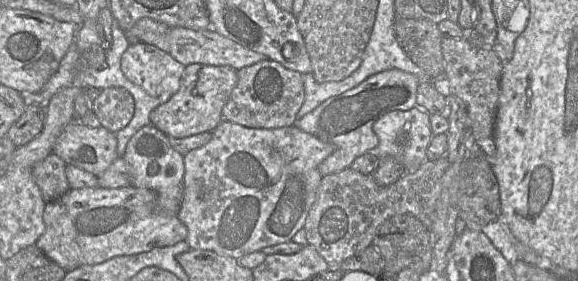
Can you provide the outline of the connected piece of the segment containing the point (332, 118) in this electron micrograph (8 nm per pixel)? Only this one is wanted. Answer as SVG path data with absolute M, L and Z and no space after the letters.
M390 69L382 71L368 77L358 86L333 97L328 98L317 106L313 111L309 112L301 119L296 120L293 124L298 129L309 133L324 143L331 145L334 150L318 167L322 177L338 173L351 166L353 161L368 153L371 149L378 145L378 137L373 131L374 123L385 114L392 111L408 111L416 106L417 88L420 84L418 78L410 73L399 69Z

